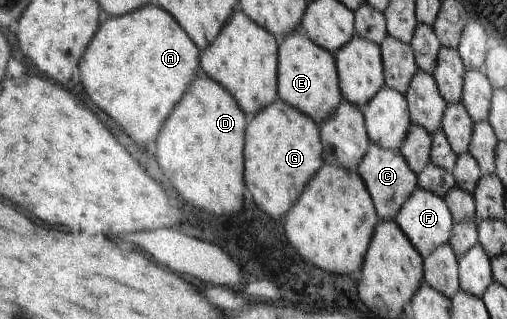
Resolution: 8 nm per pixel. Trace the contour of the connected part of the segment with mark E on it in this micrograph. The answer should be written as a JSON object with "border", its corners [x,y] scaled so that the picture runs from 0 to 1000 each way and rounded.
{"border":[[[598,94],[552,122],[550,301],[635,395],[679,313],[661,166],[615,132]]]}

